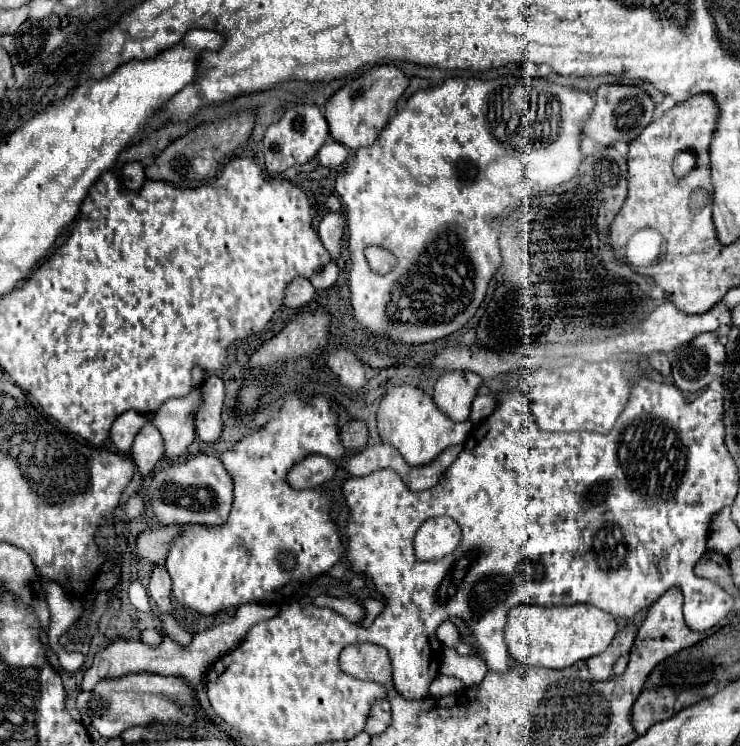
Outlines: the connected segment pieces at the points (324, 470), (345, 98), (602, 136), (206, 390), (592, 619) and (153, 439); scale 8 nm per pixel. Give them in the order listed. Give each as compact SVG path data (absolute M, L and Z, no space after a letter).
M308 455L288 473L288 485L294 489L314 489L324 481L332 479L336 471L334 461L322 455Z
M394 65L372 67L362 77L350 81L346 87L334 93L326 105L326 121L332 139L352 151L360 147L370 147L384 129L384 125L388 123L390 115L394 113L396 103L406 87L408 77L404 77L404 73Z
M600 85L596 91L596 107L590 119L586 121L582 133L592 141L596 141L598 145L606 145L606 147L616 143L618 139L628 143L636 139L646 125L650 125L652 111L654 111L654 103L644 93L644 89L628 87L628 85Z
M210 375L202 385L202 403L194 411L194 431L204 443L214 443L222 435L222 401L224 383L218 375Z
M516 605L508 611L506 623L506 645L508 653L524 663L548 669L570 667L576 661L594 657L608 649L618 625L614 617L594 605L558 605L558 607L540 607L540 605Z
M146 423L136 435L132 445L132 457L140 469L142 487L146 487L146 481L150 479L150 475L154 475L156 463L162 459L162 451L164 447L162 447L160 431L152 423Z

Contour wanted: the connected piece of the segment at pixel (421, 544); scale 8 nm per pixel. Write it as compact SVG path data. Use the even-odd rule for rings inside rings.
M434 517L422 523L414 537L414 551L420 561L436 561L454 551L460 543L460 527L450 517Z

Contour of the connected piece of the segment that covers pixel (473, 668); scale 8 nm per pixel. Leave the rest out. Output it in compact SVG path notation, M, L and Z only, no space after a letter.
M446 649L440 663L440 673L460 679L466 687L474 687L486 677L488 665L482 657L462 657L456 653L456 649Z

